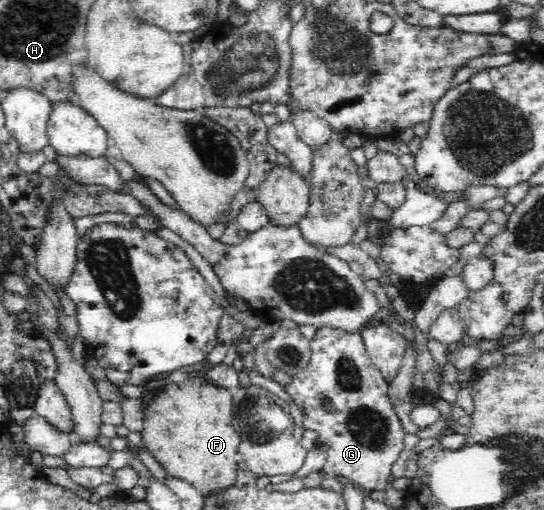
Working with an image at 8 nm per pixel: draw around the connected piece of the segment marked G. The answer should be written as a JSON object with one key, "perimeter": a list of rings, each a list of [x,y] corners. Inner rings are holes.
{"perimeter":[[[323,325],[309,341],[309,348],[311,358],[308,365],[302,371],[293,374],[292,381],[284,387],[301,410],[304,429],[318,433],[316,447],[322,448],[327,456],[323,472],[352,479],[366,490],[384,490],[390,479],[390,469],[404,449],[404,437],[406,437],[400,417],[396,414],[388,396],[389,383],[365,351],[360,332],[350,333],[330,325]]]}

